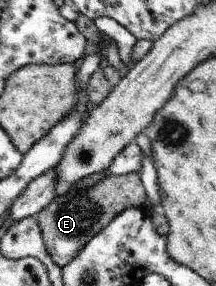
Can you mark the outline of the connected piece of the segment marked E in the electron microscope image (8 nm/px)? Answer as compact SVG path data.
M130 172L125 175L109 175L108 177L100 180L96 185L90 188L80 188L80 186L71 186L68 190L60 190L58 194L44 207L39 214L39 226L42 230L44 244L48 254L52 257L54 262L64 268L69 262L72 262L76 256L80 254L85 244L92 240L102 228L106 228L117 214L120 214L124 208L130 206L142 206L147 208L146 191L142 184L142 179L138 172Z

